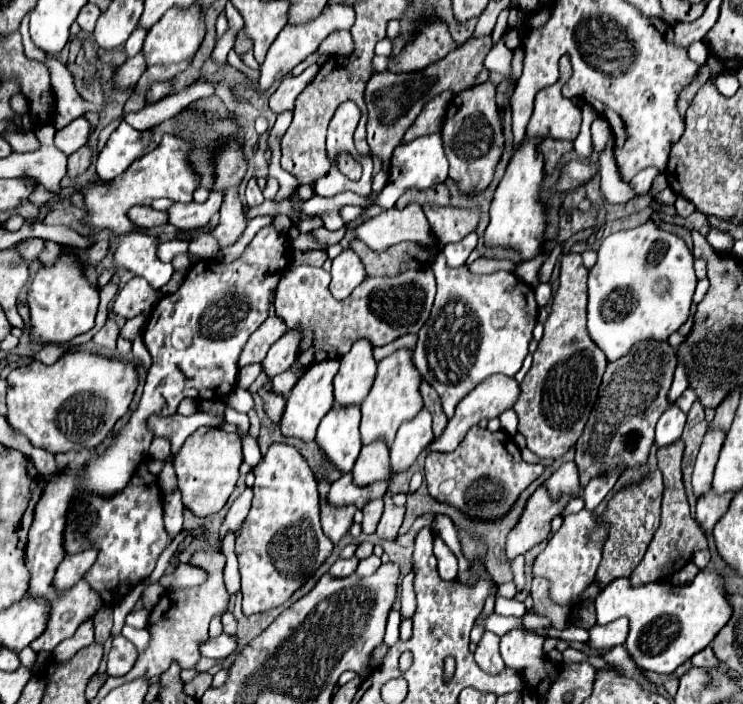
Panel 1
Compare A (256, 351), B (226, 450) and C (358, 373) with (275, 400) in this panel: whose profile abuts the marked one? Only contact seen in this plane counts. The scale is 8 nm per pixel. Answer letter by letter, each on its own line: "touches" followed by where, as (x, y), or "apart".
A: apart
B: apart
C: apart

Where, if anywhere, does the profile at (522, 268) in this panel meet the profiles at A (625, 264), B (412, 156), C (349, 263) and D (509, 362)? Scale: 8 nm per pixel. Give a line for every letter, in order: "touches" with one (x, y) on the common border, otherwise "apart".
A: apart
B: apart
C: apart
D: touches (523, 281)

